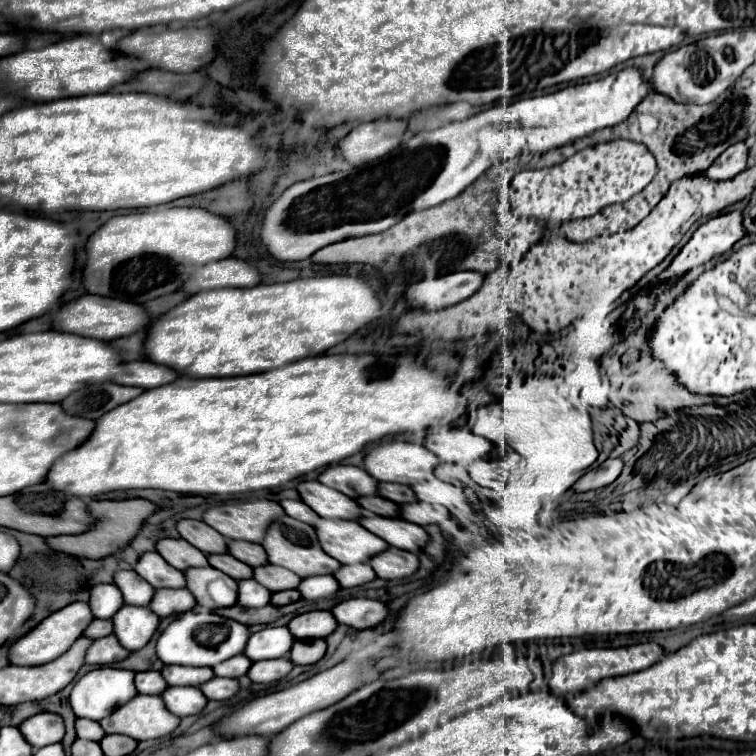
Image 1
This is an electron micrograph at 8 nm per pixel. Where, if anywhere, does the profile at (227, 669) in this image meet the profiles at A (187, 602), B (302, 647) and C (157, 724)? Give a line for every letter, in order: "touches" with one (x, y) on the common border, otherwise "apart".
A: apart
B: apart
C: apart

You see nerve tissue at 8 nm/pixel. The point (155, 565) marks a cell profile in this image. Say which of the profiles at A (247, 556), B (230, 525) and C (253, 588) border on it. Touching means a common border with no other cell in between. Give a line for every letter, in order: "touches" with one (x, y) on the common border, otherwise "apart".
A: apart
B: apart
C: apart

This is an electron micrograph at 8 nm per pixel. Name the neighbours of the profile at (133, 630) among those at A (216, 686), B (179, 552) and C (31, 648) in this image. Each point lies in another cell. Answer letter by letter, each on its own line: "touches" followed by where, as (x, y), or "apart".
A: apart
B: apart
C: apart

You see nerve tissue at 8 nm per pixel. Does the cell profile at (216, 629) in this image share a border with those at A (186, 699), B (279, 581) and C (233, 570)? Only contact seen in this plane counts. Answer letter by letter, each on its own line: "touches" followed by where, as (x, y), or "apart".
A: apart
B: apart
C: apart

